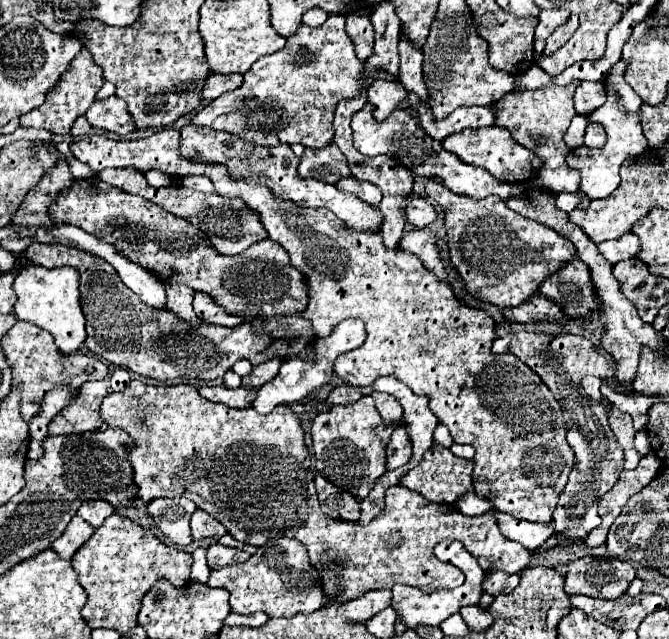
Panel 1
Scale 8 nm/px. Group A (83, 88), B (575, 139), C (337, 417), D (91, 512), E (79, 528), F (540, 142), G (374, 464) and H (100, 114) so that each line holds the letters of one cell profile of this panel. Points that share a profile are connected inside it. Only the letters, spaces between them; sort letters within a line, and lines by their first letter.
A
B
C G
D
E
F
H

